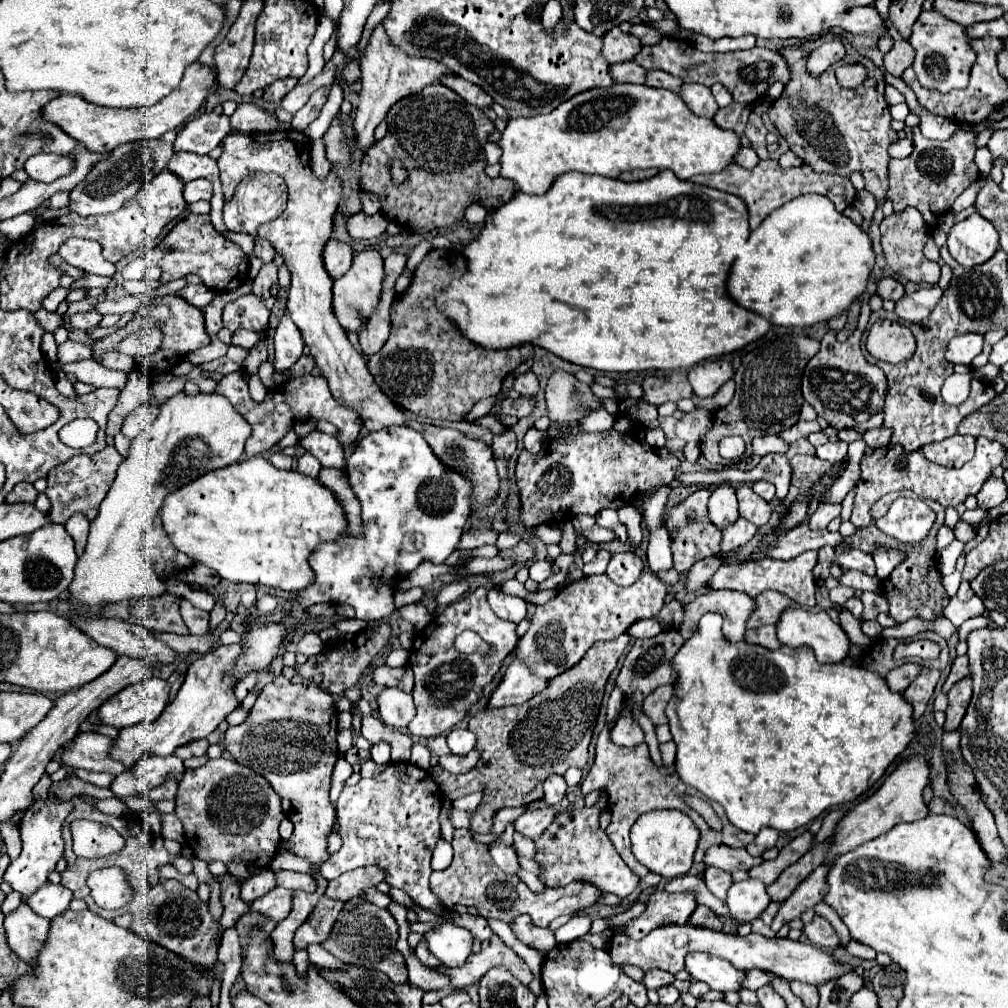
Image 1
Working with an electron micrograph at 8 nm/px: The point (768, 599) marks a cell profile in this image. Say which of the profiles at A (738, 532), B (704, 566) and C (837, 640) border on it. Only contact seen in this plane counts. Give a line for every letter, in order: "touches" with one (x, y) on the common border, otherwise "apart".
A: apart
B: apart
C: touches (782, 612)

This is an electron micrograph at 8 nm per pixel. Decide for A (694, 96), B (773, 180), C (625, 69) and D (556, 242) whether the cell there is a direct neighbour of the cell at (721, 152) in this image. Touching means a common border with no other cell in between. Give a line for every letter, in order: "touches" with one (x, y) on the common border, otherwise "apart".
A: touches (691, 110)
B: touches (712, 172)
C: touches (630, 83)
D: touches (566, 172)

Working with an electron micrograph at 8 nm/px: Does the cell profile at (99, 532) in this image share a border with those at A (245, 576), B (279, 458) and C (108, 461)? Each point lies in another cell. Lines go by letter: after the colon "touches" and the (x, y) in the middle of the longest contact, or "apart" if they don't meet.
A: touches (197, 478)
B: apart
C: touches (108, 490)

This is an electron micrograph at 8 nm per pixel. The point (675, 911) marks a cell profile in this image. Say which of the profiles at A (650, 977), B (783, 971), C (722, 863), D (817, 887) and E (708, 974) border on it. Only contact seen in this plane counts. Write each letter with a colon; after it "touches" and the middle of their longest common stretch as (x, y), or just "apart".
A: apart
B: touches (650, 932)
C: apart
D: apart
E: apart

